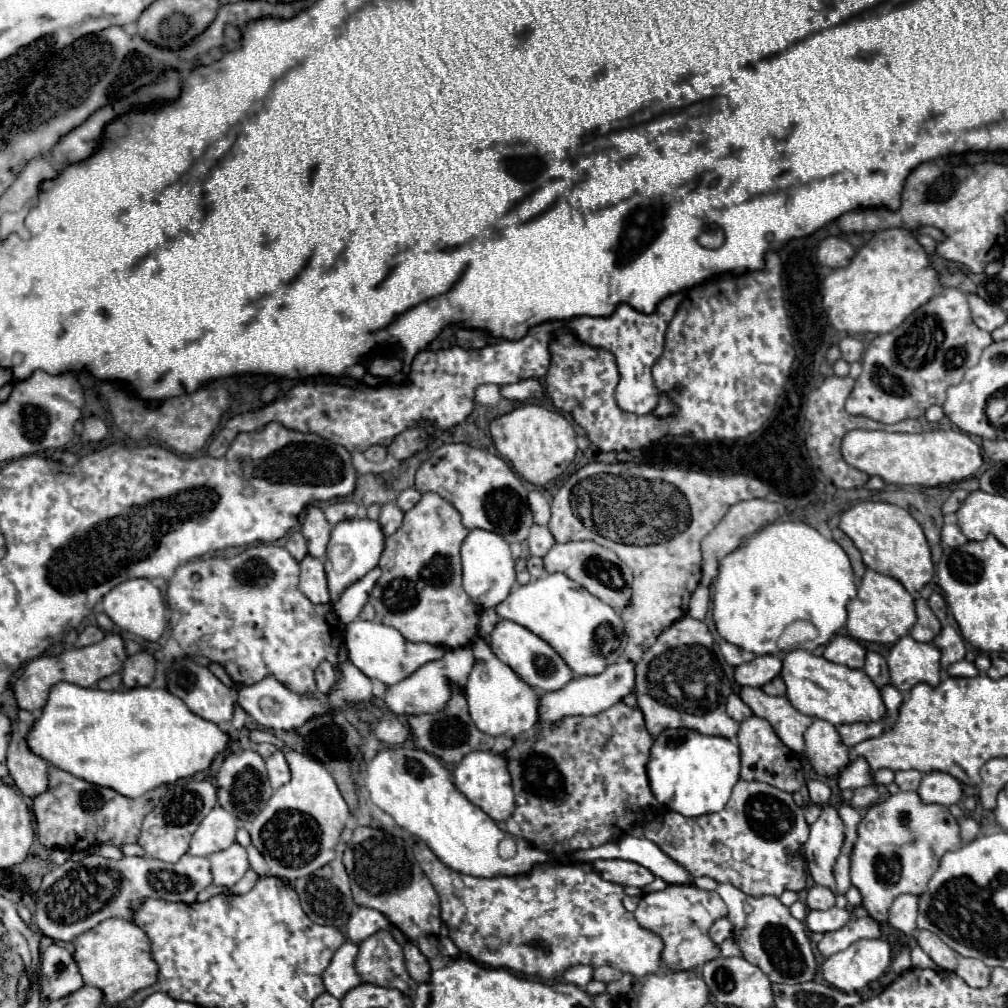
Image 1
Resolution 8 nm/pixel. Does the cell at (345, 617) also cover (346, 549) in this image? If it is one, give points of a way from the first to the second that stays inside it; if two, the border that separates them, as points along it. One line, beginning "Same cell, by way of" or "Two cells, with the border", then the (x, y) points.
Two cells, with the border (333, 604), (338, 602), (340, 595), (350, 585), (357, 583), (358, 579), (361, 579), (366, 573), (369, 573), (378, 566)

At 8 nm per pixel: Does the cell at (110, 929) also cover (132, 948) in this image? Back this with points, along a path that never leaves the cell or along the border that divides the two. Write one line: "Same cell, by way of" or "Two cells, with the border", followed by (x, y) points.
Same cell, by way of (123, 938)

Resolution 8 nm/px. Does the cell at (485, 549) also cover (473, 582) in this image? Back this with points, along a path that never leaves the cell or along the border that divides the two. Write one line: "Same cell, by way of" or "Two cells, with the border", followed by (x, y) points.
Same cell, by way of (484, 566)

